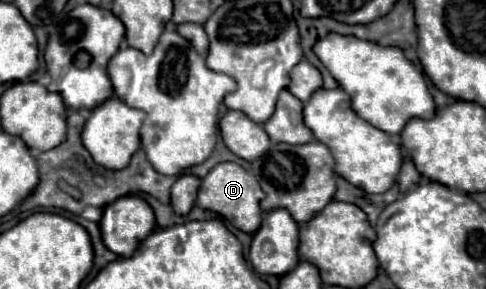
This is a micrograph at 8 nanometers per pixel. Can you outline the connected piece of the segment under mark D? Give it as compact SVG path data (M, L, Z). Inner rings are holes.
M219 163L203 179L201 189L199 189L199 197L197 197L197 205L203 207L203 209L219 213L233 227L237 227L237 229L253 235L259 229L259 225L261 225L259 201L263 197L265 197L265 193L257 185L257 179L253 175L249 175L241 165L237 165L237 163Z

